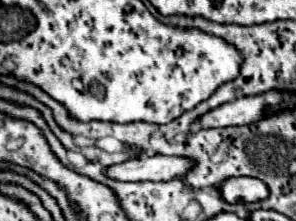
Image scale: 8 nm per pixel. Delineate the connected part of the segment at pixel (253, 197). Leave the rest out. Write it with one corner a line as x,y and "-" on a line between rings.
246,176
226,180
220,192
222,192
222,198
230,204
260,202
268,198
268,186
258,178
246,178

